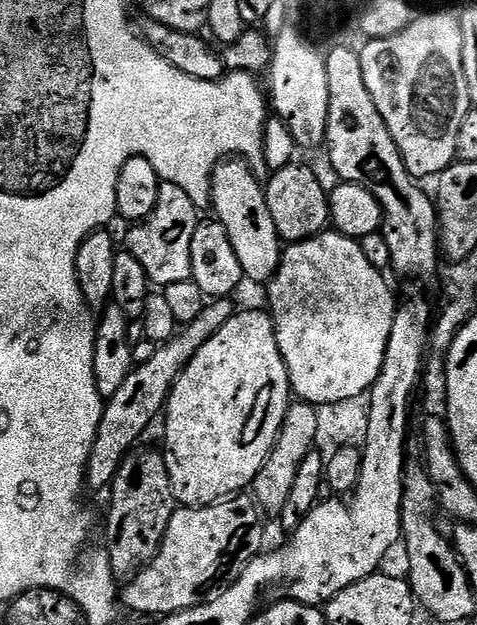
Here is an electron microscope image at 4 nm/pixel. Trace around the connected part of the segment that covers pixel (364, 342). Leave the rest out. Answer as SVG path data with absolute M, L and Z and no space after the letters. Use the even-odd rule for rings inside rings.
M334 231L321 232L316 237L296 241L284 248L283 258L279 260L279 270L275 272L266 289L268 288L267 297L271 300L269 312L275 321L275 338L291 380L291 392L300 402L318 407L323 404L339 403L341 400L350 399L370 390L381 371L381 363L385 359L385 347L389 343L389 331L393 331L393 319L397 308L397 300L395 301L395 297L391 294L391 289L383 277L386 276L381 270L373 267L373 263L369 263L369 259L365 259L365 251L361 251L356 238L346 237Z

